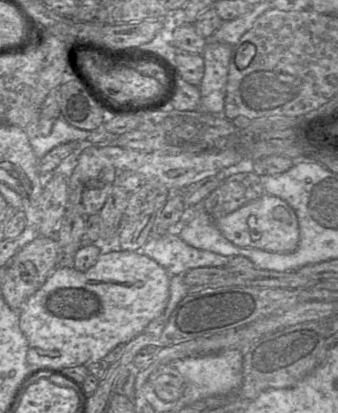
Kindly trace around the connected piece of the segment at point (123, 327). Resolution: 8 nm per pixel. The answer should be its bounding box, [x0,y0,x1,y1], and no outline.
[18,246,169,372]

